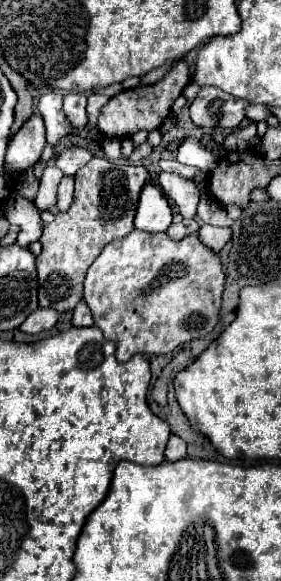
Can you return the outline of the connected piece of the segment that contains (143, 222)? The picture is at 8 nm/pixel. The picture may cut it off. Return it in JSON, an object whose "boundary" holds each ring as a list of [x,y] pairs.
{"boundary":[[[146,183],[140,193],[134,227],[150,233],[162,233],[172,223],[172,207],[160,187]]]}

